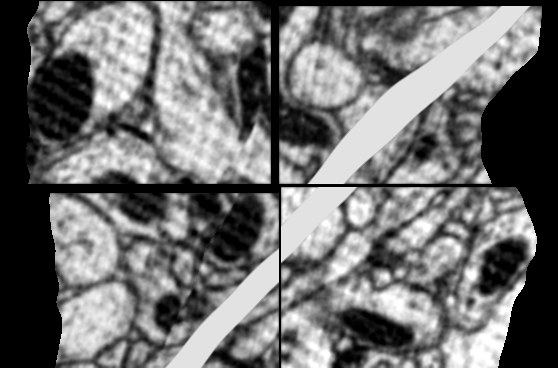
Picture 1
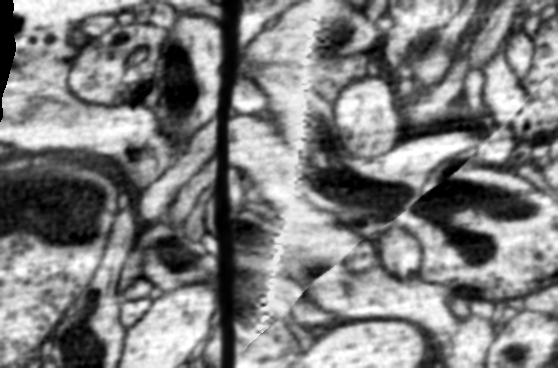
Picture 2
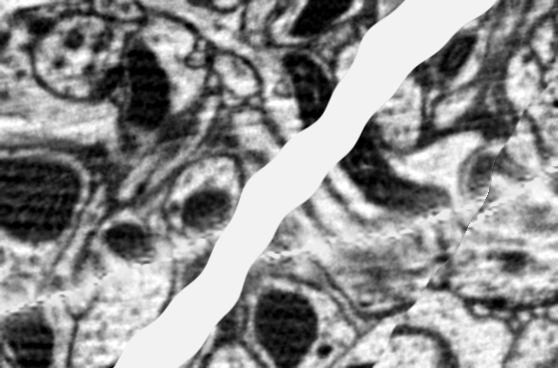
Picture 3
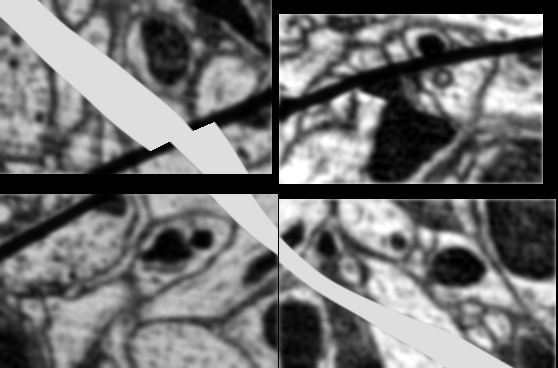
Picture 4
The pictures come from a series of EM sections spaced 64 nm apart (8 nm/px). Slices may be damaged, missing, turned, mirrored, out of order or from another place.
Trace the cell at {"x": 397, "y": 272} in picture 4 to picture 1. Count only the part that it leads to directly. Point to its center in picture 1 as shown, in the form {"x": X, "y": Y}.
{"x": 83, "y": 325}

